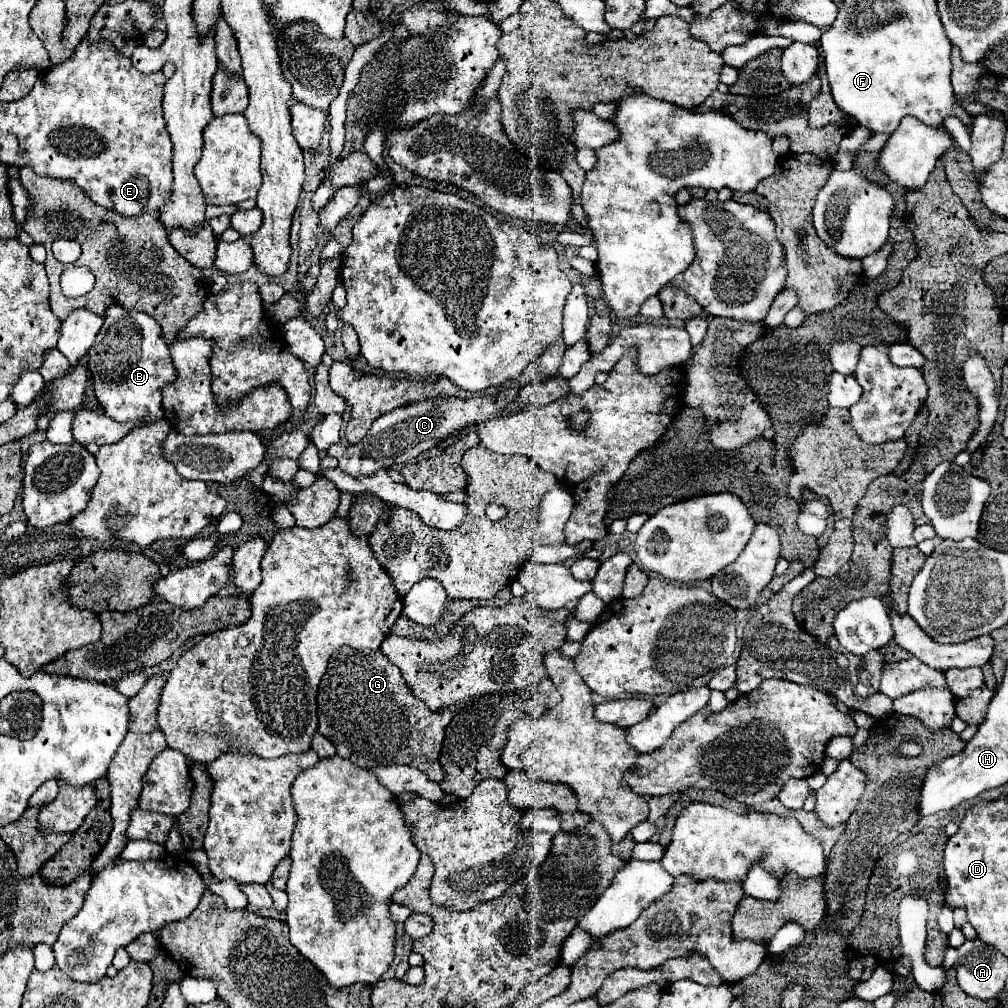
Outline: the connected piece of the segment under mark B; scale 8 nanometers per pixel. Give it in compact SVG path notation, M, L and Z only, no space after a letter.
M111 305L105 323L89 349L89 373L101 411L115 421L143 421L145 425L163 419L161 385L175 379L169 349L161 337L159 323L139 311Z

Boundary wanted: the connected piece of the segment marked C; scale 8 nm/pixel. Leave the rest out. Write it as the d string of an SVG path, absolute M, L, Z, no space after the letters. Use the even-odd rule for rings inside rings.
M505 389L497 395L487 395L487 397L473 397L473 399L457 399L457 397L441 397L437 401L419 401L401 409L391 411L389 415L379 417L369 433L363 437L361 443L357 445L331 445L329 447L329 455L337 457L339 461L339 469L345 471L347 475L354 478L371 477L373 473L377 473L377 469L385 469L391 467L393 463L404 464L407 461L421 455L427 449L433 449L443 437L447 437L449 433L465 427L465 425L473 425L491 417L497 417L509 401L513 401L517 397L515 389Z

